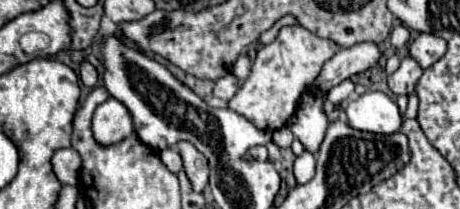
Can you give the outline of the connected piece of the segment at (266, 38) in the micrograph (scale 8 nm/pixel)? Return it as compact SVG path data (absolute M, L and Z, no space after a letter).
M284 16L284 18L280 18L269 30L262 33L259 37L259 41L263 44L269 44L273 42L278 35L279 30L283 26L288 26L288 24L298 24L298 20L294 18L294 16Z

